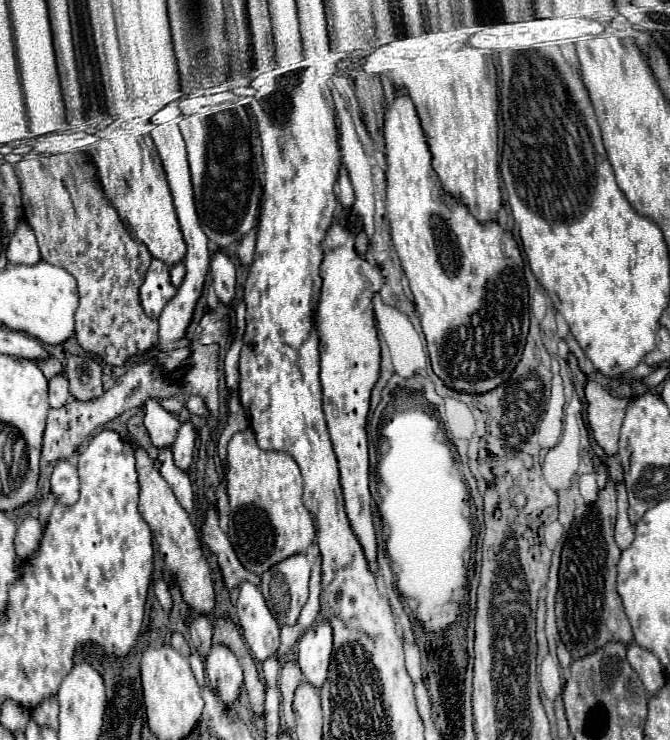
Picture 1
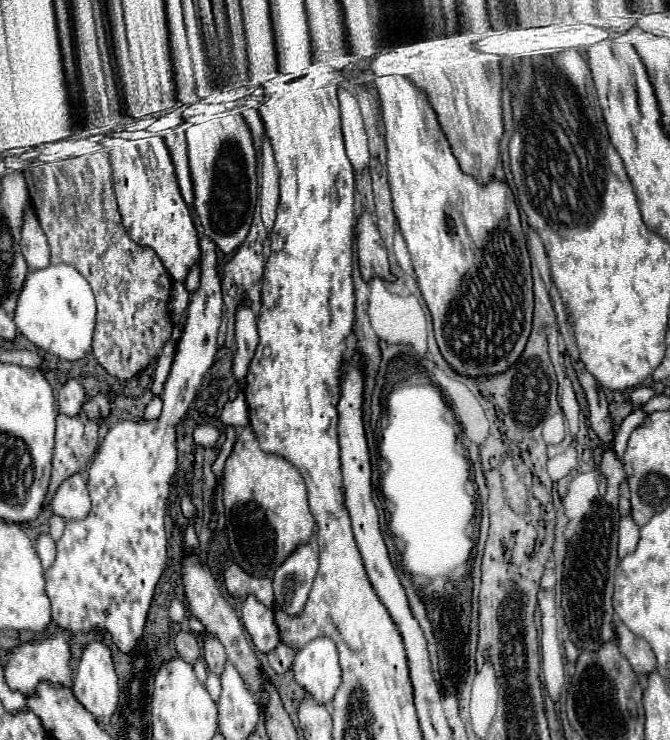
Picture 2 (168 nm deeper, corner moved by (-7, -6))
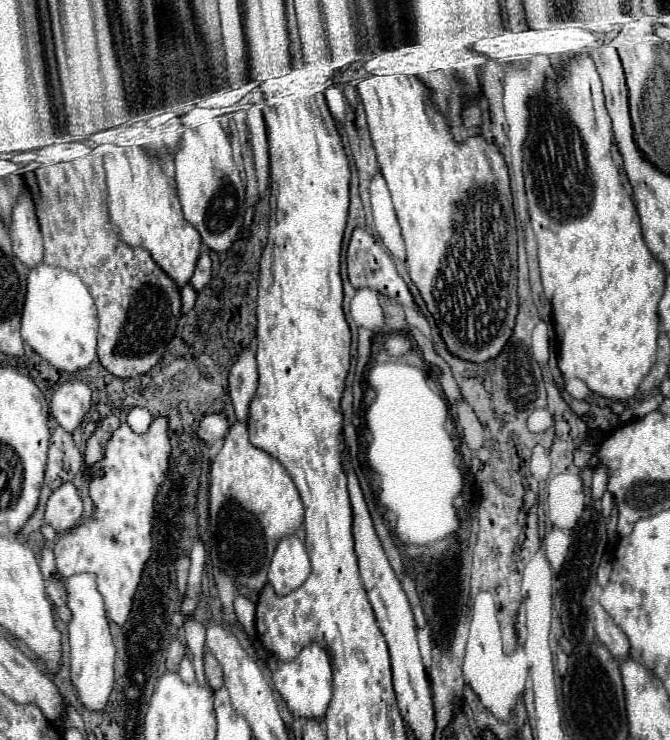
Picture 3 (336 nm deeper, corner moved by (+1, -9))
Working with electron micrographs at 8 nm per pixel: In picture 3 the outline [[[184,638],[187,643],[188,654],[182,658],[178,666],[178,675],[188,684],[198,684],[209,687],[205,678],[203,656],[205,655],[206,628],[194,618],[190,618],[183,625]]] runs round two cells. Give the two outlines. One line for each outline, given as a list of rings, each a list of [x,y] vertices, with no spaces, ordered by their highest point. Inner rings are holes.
[[[190,618],[183,625],[184,638],[188,653],[191,654],[195,676],[198,684],[209,687],[205,678],[203,656],[205,655],[206,628],[194,618]]]
[[[188,653],[182,658],[182,662],[180,663],[180,666],[178,666],[177,672],[184,683],[194,684],[197,682],[191,654]]]

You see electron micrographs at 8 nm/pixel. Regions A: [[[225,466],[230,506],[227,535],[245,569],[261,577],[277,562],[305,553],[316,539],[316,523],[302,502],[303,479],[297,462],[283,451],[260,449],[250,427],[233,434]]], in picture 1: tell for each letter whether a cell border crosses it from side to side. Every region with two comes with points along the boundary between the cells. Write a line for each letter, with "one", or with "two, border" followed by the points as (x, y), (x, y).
A: one

